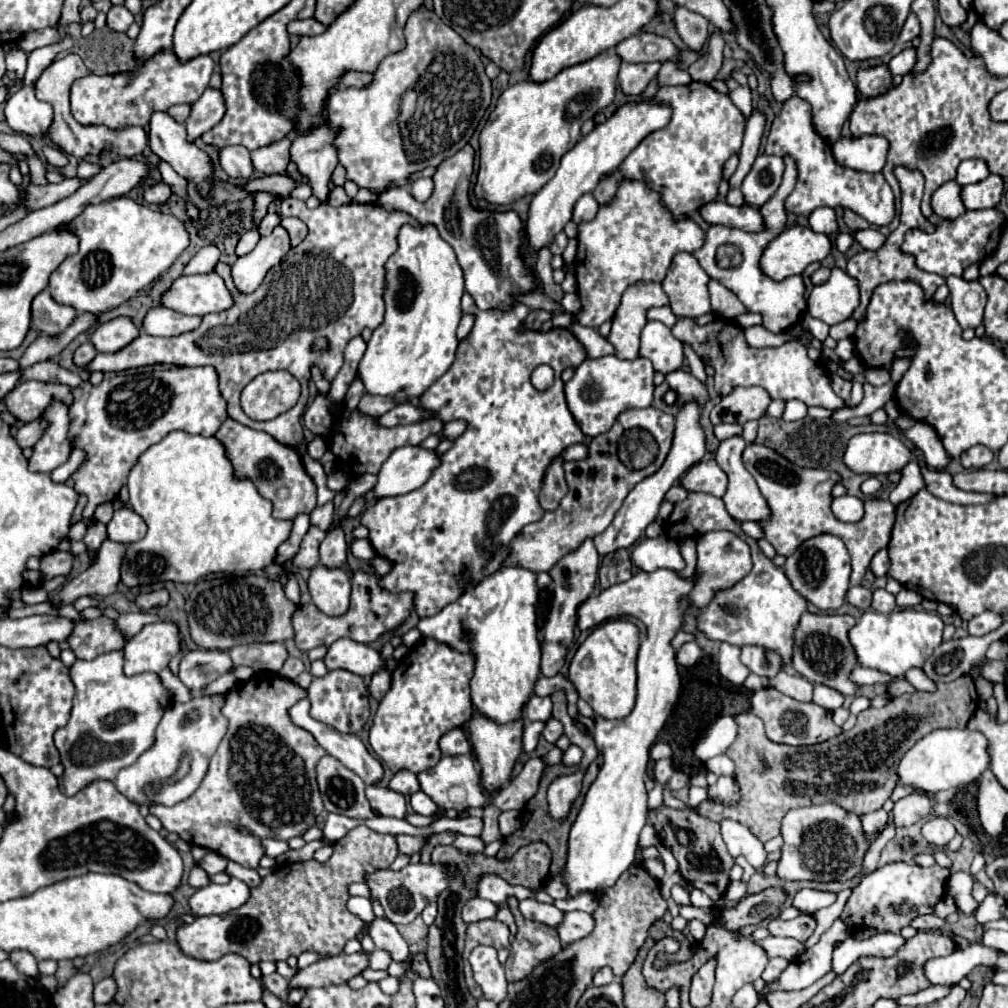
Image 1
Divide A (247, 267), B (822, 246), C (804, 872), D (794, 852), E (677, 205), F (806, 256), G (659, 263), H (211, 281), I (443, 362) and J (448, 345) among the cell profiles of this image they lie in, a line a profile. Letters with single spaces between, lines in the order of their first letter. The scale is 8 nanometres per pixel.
A
B F
C D
E
G
H
I J

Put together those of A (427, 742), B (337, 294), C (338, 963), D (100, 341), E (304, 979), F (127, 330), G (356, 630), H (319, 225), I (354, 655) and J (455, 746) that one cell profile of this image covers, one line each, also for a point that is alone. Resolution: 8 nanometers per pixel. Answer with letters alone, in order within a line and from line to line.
A
B H
C E
D F
G
I
J

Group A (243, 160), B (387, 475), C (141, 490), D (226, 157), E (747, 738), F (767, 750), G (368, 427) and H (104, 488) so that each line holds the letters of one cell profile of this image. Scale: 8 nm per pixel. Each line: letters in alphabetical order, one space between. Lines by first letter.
A D
B
C
E F
G
H

